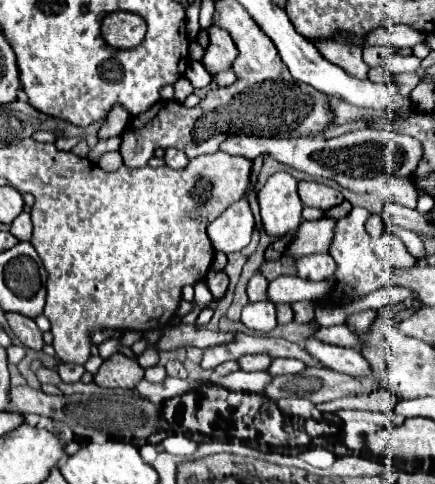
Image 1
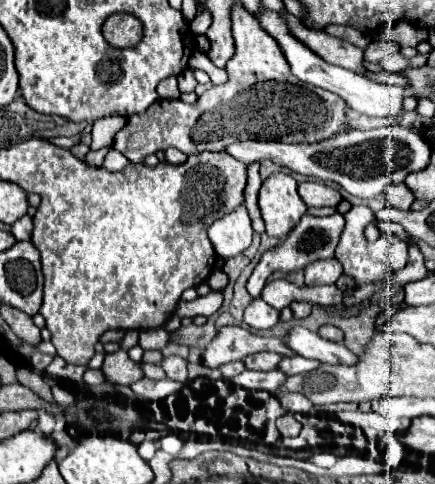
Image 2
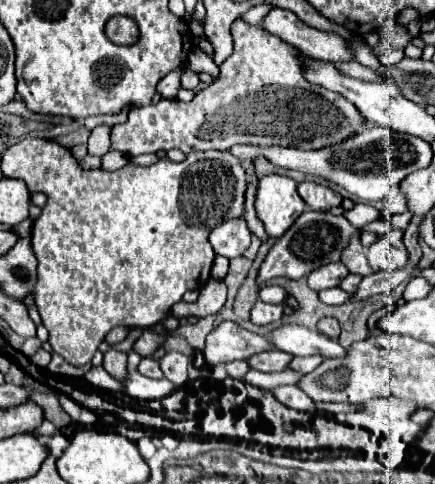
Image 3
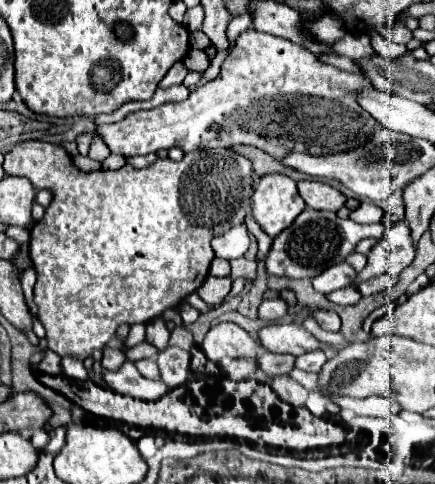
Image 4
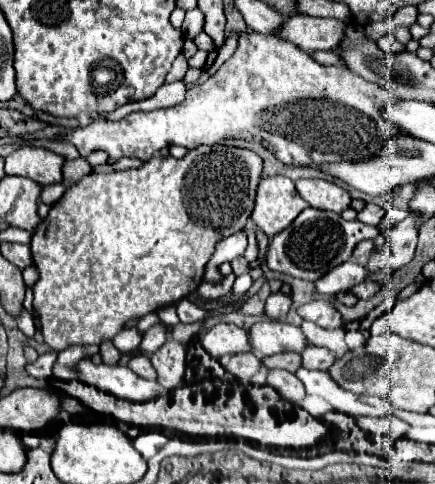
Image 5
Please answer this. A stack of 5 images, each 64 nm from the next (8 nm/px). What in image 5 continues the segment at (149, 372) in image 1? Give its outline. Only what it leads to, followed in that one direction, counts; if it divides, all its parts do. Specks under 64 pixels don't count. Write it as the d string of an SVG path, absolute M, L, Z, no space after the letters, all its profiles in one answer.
M134 356L128 366L130 366L138 376L142 376L142 378L146 378L146 380L156 380L156 370L154 370L154 366L152 366L152 362L150 362L148 356Z

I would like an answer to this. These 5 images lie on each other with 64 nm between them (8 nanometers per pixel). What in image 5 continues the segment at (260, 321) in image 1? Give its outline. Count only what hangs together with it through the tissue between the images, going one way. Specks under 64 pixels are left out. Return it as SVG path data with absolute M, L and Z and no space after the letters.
M276 292L276 294L268 296L266 306L264 306L264 314L268 318L272 318L272 320L284 320L290 306L292 306L292 298L282 294L282 292Z

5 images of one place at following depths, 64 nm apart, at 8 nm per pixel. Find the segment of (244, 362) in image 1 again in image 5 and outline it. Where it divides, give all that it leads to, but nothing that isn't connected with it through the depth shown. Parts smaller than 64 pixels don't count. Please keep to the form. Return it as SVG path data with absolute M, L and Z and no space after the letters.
M284 352L284 354L276 354L276 356L266 356L262 360L262 364L272 370L272 368L282 368L288 372L296 372L300 368L300 354L296 352Z

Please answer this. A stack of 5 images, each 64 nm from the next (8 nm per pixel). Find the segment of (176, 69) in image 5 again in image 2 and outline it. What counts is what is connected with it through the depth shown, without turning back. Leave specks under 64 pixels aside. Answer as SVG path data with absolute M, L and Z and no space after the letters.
M170 78L170 80L164 80L158 84L158 94L162 100L178 100L180 98L180 92L178 92L178 82L176 78Z

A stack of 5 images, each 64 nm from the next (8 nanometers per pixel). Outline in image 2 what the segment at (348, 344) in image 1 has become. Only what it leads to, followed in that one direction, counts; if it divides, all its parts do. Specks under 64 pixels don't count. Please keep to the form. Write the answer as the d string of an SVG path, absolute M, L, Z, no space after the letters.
M330 324L322 326L322 328L318 330L318 334L320 334L322 338L326 338L326 340L332 340L332 342L342 342L342 340L344 340L344 332L342 332L340 328L336 328L336 326L330 326Z

